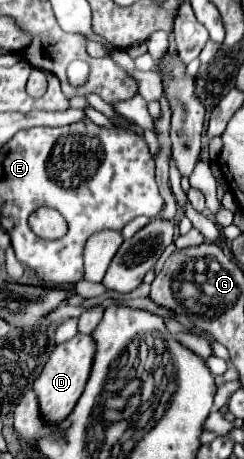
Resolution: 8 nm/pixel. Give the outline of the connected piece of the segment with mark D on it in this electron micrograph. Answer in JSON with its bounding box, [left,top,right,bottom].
[34,334,94,426]

